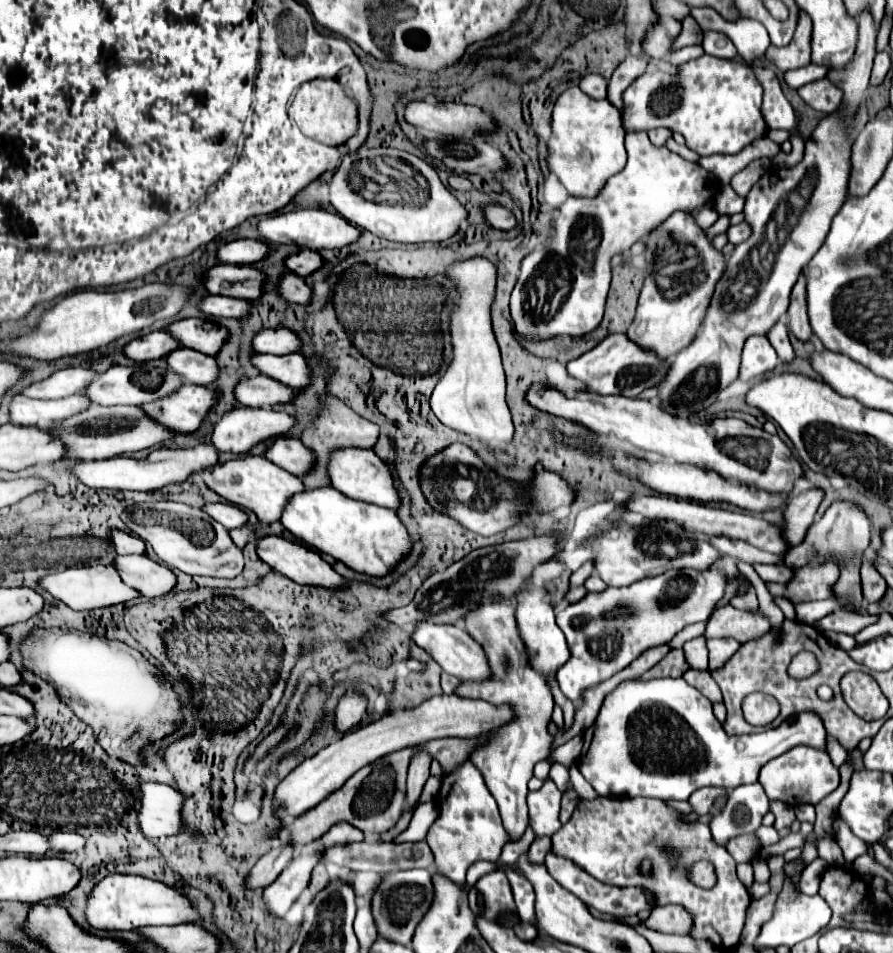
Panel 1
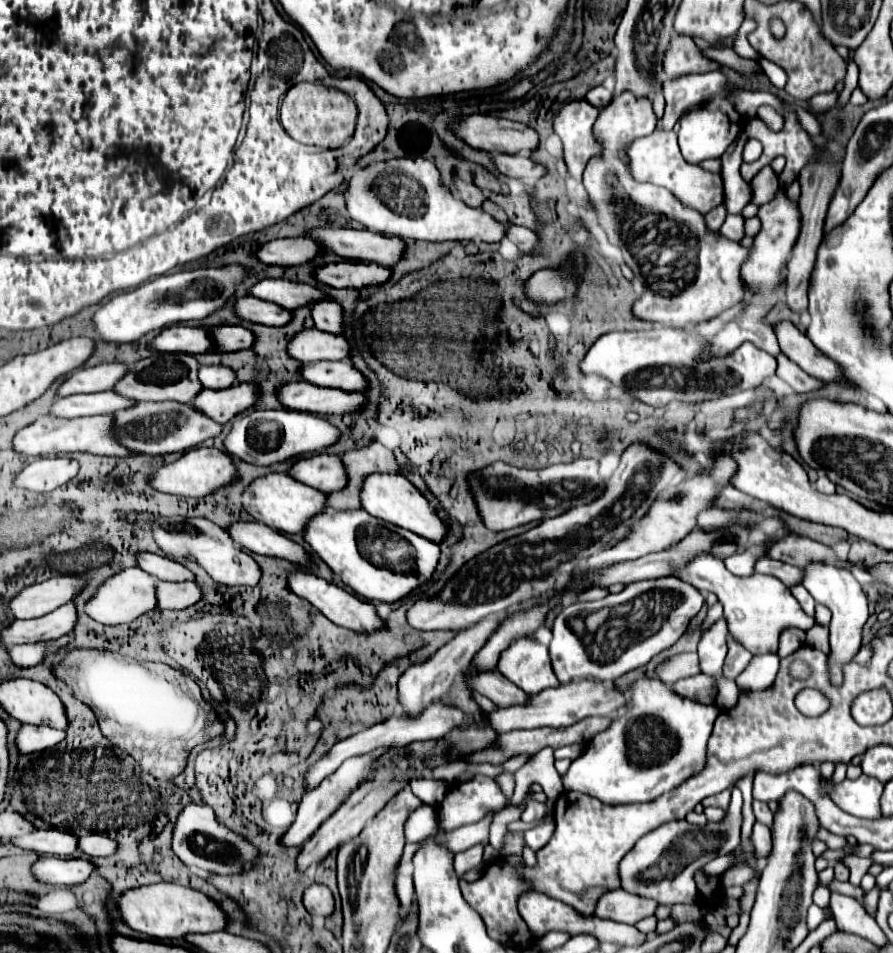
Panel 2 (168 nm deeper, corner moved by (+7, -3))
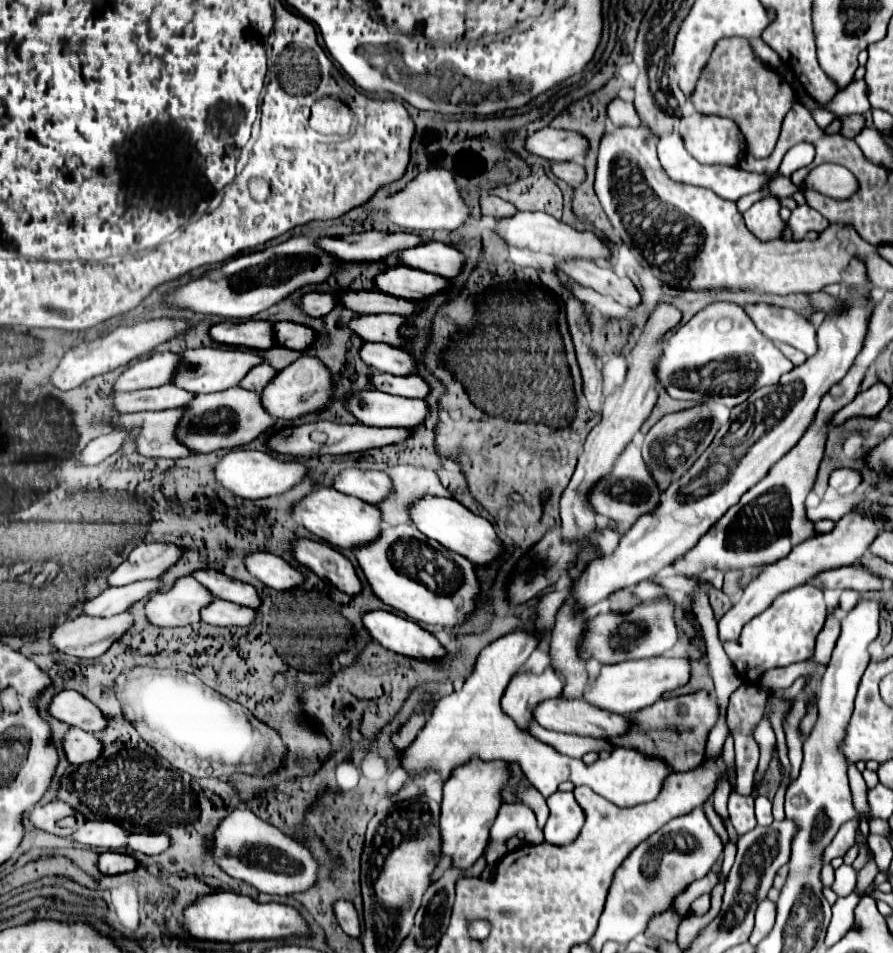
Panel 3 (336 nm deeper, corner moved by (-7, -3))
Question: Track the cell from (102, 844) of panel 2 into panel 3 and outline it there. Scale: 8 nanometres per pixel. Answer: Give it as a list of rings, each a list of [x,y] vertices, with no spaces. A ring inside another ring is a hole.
[[[132,834],[128,836],[126,852],[144,852],[144,854],[160,854],[168,848],[168,838],[162,834]]]

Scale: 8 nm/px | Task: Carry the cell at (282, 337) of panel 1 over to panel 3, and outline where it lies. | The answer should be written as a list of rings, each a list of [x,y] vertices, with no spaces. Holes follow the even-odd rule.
[[[364,342],[360,346],[360,358],[362,362],[372,368],[372,370],[380,370],[380,372],[388,372],[394,376],[406,376],[412,374],[414,368],[414,360],[412,356],[402,350],[402,348],[394,348],[388,344],[368,344]]]

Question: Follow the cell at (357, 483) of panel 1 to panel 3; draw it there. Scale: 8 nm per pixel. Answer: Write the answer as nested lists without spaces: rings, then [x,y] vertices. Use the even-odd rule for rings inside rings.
[[[422,494],[408,506],[408,516],[410,516],[412,524],[424,536],[440,542],[444,548],[448,548],[456,554],[466,556],[470,562],[488,564],[492,558],[496,558],[502,552],[502,544],[500,544],[492,524],[486,518],[472,514],[468,508],[464,508],[454,498],[436,498],[430,494]]]

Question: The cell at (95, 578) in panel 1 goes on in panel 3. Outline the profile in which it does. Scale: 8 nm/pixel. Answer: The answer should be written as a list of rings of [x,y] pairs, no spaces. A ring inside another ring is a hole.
[[[176,578],[172,586],[156,590],[146,604],[144,616],[152,626],[186,626],[200,622],[200,606],[208,604],[210,592],[194,578]]]

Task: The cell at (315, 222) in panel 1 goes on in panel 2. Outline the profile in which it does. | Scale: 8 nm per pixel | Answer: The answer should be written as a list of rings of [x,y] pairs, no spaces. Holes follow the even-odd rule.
[[[328,228],[314,230],[308,234],[310,238],[318,238],[328,246],[330,252],[352,258],[374,262],[382,266],[394,266],[406,254],[406,242],[402,238],[388,238],[370,230],[348,230],[348,228]]]

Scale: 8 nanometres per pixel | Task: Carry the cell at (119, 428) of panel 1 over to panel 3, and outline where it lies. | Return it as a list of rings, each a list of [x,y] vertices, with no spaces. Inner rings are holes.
[[[230,388],[216,394],[198,394],[184,406],[184,414],[176,424],[176,440],[192,454],[214,452],[220,448],[236,448],[252,442],[258,434],[274,424],[274,418],[260,406],[260,394],[242,388]]]

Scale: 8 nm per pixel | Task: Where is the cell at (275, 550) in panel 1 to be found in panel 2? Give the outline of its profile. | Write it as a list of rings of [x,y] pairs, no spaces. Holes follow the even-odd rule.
[[[296,572],[296,574],[290,576],[288,584],[290,584],[290,590],[294,594],[298,594],[304,600],[308,600],[316,610],[320,610],[328,620],[334,620],[338,626],[344,626],[344,628],[348,628],[352,632],[366,632],[366,634],[382,630],[384,622],[378,616],[374,604],[370,604],[366,600],[360,600],[358,596],[354,596],[354,594],[350,594],[350,592],[346,592],[346,590],[342,590],[342,588],[322,580],[322,578],[318,578],[312,572]]]

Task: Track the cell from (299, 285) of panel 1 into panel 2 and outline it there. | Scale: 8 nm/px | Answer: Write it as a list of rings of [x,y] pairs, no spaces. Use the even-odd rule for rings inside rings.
[[[316,302],[312,306],[312,318],[318,330],[330,332],[330,334],[342,334],[344,332],[344,316],[342,306],[338,302]]]

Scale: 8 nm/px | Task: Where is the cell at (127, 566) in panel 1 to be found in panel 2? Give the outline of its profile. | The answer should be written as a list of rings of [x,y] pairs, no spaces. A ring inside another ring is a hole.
[[[160,582],[158,584],[158,606],[160,610],[184,610],[196,606],[202,600],[202,590],[194,582]]]

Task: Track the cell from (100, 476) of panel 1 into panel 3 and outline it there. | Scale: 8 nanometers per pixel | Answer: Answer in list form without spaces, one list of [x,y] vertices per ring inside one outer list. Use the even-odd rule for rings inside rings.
[[[230,450],[214,466],[214,480],[224,490],[228,490],[228,492],[232,492],[240,498],[248,498],[248,500],[258,500],[258,498],[266,498],[266,496],[284,494],[294,484],[298,484],[304,474],[306,474],[304,466],[286,464],[286,462],[276,460],[272,454],[256,452],[256,450]]]

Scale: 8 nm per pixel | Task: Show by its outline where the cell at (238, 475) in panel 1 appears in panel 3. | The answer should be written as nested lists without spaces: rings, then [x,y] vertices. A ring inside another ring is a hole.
[[[318,488],[318,490],[312,490],[302,500],[294,502],[292,516],[310,534],[326,540],[328,544],[340,546],[340,548],[354,548],[356,544],[370,542],[382,530],[380,512],[378,512],[378,508],[374,504],[368,504],[368,502],[364,502],[360,498],[354,498],[354,496],[346,496],[342,492],[336,492],[334,488]]]

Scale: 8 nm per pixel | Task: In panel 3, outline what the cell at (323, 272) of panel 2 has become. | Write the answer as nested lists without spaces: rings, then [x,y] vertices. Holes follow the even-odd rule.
[[[390,266],[374,278],[374,288],[378,292],[384,292],[396,298],[422,300],[426,296],[432,296],[448,288],[448,280],[438,274],[418,270],[418,268]]]

